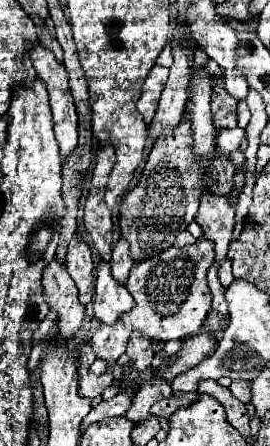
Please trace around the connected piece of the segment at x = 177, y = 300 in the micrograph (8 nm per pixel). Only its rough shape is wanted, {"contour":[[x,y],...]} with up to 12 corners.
{"contour":[[214,243],[134,263],[120,319],[158,341],[198,331],[212,307]]}

